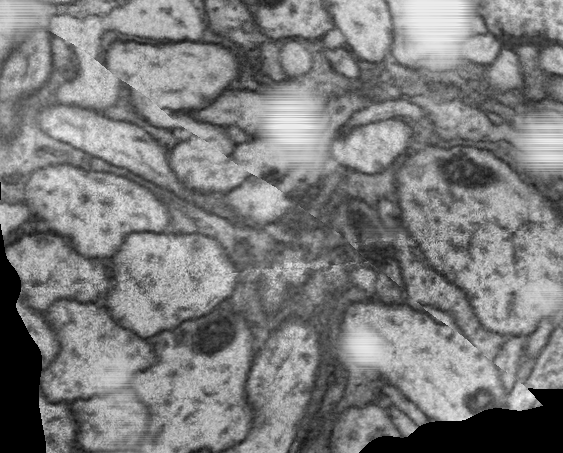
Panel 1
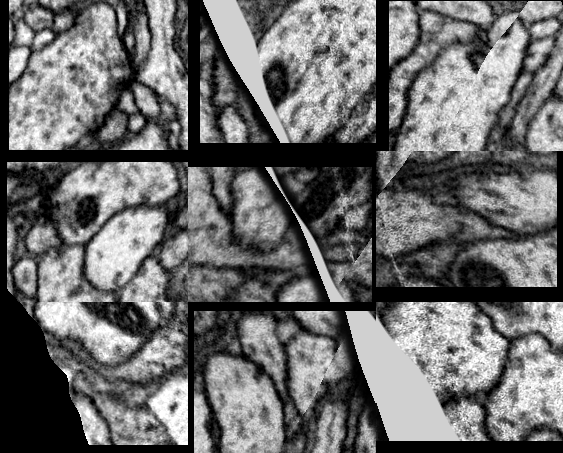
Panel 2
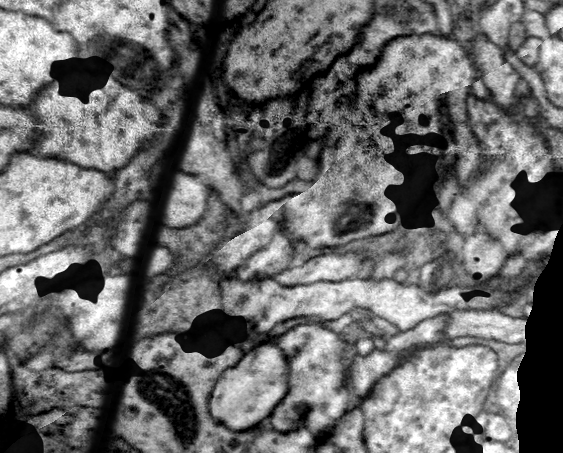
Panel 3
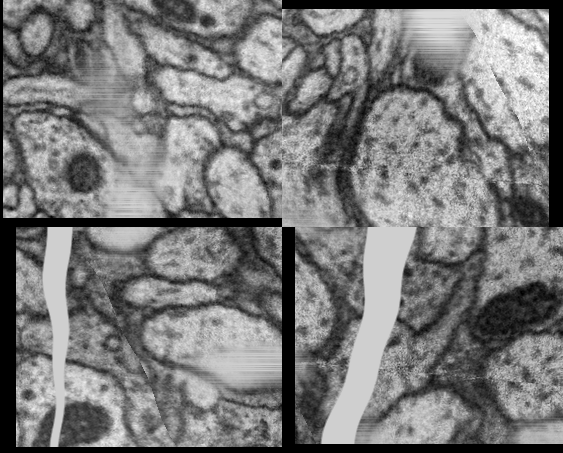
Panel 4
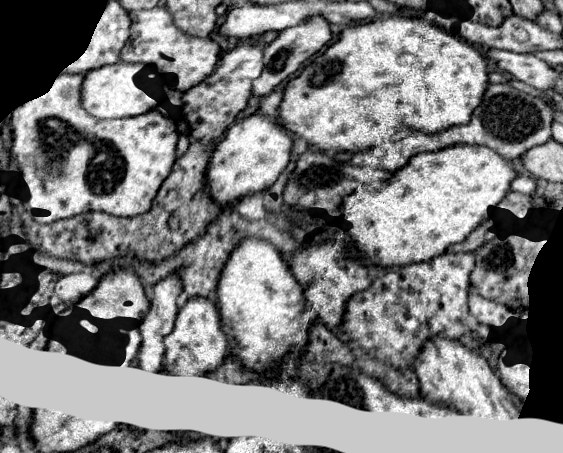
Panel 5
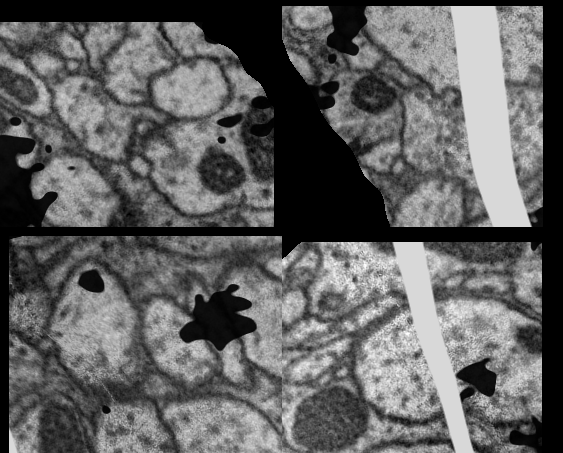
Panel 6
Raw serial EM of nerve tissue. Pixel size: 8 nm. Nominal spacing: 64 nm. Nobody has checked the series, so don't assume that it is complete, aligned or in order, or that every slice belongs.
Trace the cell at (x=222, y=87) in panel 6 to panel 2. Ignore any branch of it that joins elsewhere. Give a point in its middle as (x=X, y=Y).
(x=113, y=257)

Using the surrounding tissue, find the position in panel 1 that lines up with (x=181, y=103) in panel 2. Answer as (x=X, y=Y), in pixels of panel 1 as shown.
(x=468, y=81)

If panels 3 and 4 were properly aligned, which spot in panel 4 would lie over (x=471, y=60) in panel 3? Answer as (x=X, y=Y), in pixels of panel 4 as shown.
(x=369, y=99)

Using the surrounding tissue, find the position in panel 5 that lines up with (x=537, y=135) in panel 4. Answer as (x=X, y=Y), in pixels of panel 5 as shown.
(x=369, y=206)

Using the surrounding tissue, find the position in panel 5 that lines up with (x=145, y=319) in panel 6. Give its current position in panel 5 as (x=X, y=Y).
(x=214, y=323)

